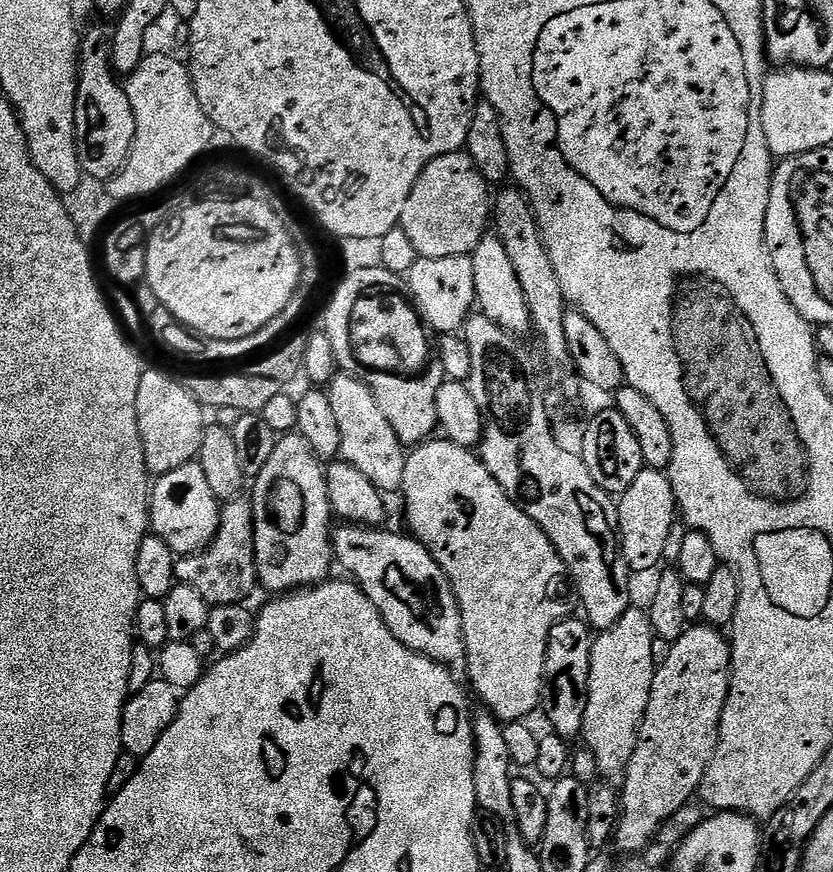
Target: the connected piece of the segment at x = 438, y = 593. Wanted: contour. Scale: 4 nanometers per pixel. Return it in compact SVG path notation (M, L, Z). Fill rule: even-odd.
M355 522L345 523L332 533L332 550L337 565L344 567L349 577L360 585L360 589L374 602L378 614L386 622L390 634L405 644L411 652L419 656L429 656L445 666L463 665L466 660L464 650L464 627L460 617L460 607L452 592L452 584L438 566L438 562L428 553L427 548L411 534L383 532L380 526L365 526Z

